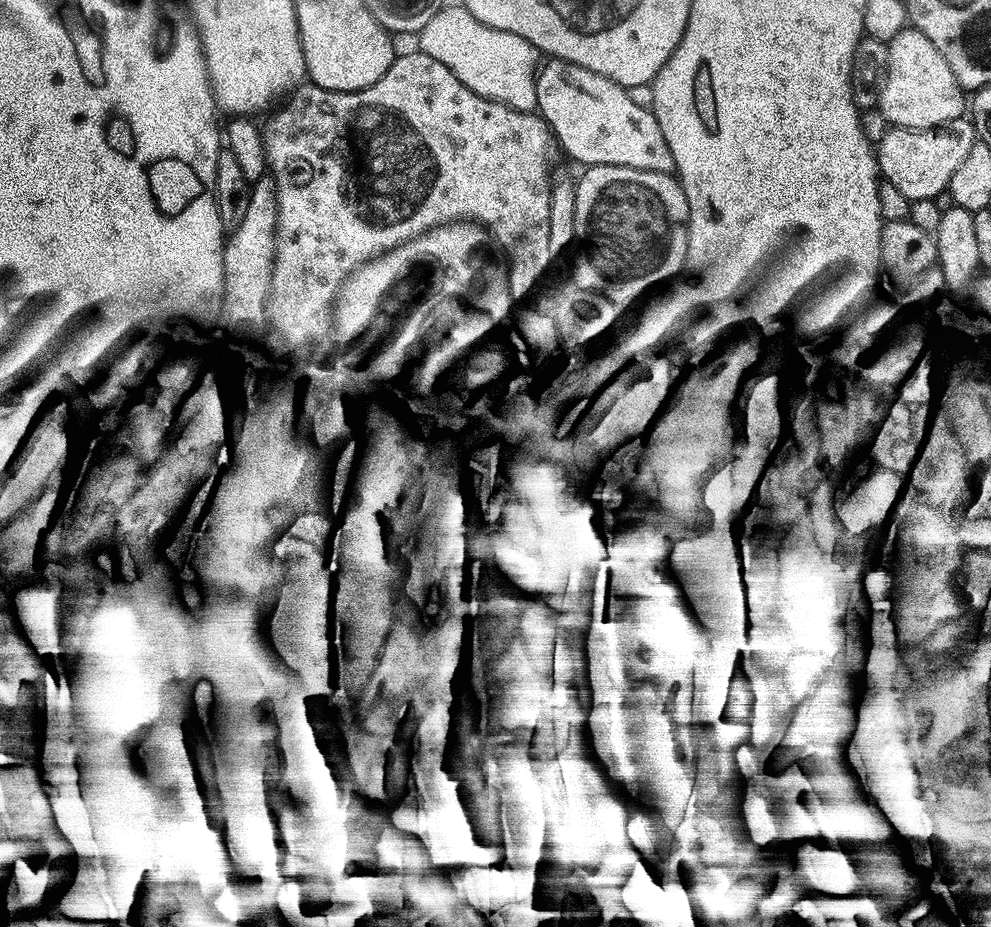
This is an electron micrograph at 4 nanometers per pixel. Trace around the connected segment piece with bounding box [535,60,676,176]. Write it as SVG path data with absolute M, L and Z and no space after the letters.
M547 60L543 64L537 87L538 102L535 107L549 119L561 138L566 151L579 165L600 167L610 165L617 168L638 169L656 175L671 175L676 168L676 159L662 135L649 107L637 106L623 85L601 78L590 70L569 66L566 62Z

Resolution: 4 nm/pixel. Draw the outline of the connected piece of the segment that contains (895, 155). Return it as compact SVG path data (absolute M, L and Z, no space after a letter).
M953 122L950 124L944 124L941 128L935 128L934 130L930 130L929 132L898 132L895 130L888 130L885 134L879 137L878 141L874 141L870 144L870 150L872 150L872 156L870 152L870 160L876 163L876 168L880 171L879 179L883 182L889 183L894 186L895 189L899 191L908 201L920 200L920 199L930 199L939 197L939 192L943 193L945 189L947 189L948 183L950 182L950 178L954 174L954 170L958 167L958 162L962 158L962 154L966 150L966 146L970 143L970 136L967 136L966 133L963 132L962 129L959 128L959 123Z

